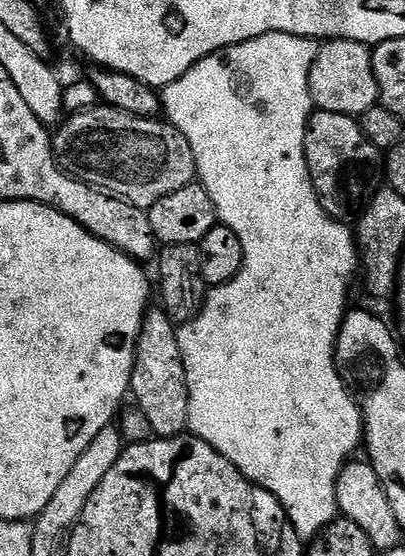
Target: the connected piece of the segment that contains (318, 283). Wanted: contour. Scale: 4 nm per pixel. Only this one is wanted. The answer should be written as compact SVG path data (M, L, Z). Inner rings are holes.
M264 34L255 40L228 46L199 60L182 78L160 91L164 117L185 137L187 144L191 144L191 152L197 165L197 178L215 204L220 225L231 228L231 232L239 236L239 244L243 244L243 268L239 268L237 275L227 284L212 287L205 295L205 306L201 309L201 314L195 320L184 323L177 332L179 352L183 356L183 368L187 372L189 389L188 433L211 444L215 452L227 456L227 460L231 460L231 464L239 468L241 475L250 484L262 486L264 490L271 492L271 496L275 496L275 500L283 504L285 515L289 517L289 522L302 540L316 538L324 526L338 517L339 472L354 457L353 449L356 446L358 449L363 442L361 409L357 406L357 399L339 376L337 361L333 355L337 348L337 333L350 305L349 285L353 282L353 273L356 275L359 270L355 234L346 223L336 222L322 208L305 159L305 129L309 123L309 115L315 109L313 97L309 94L309 73L311 64L315 64L318 49L318 43L311 38L290 34Z

